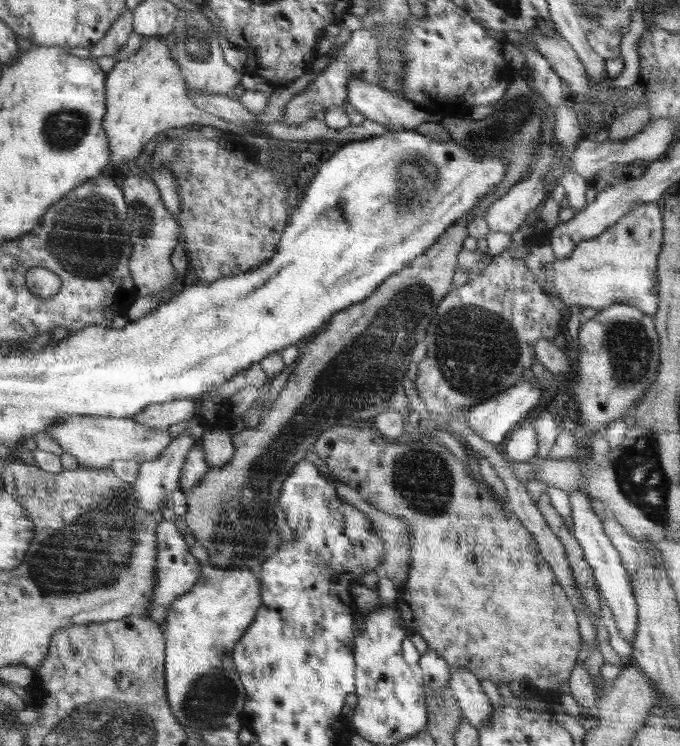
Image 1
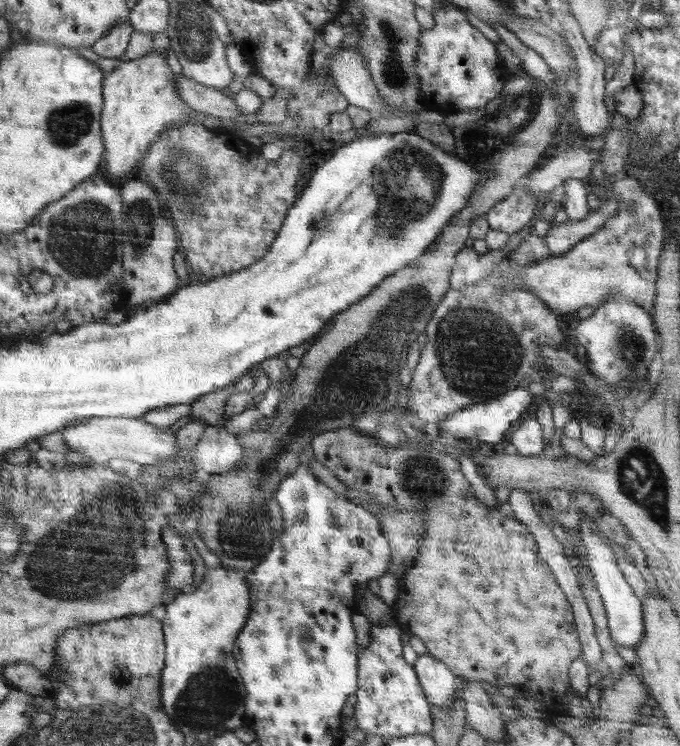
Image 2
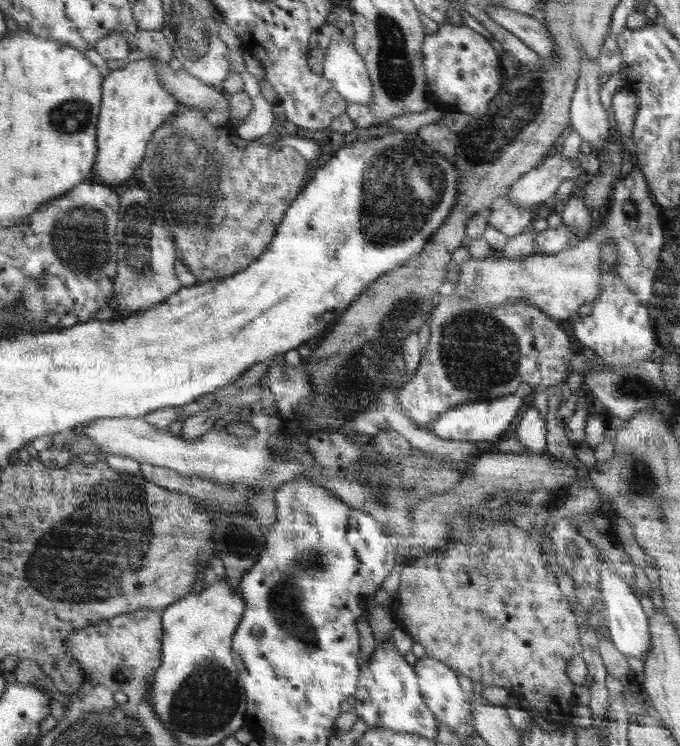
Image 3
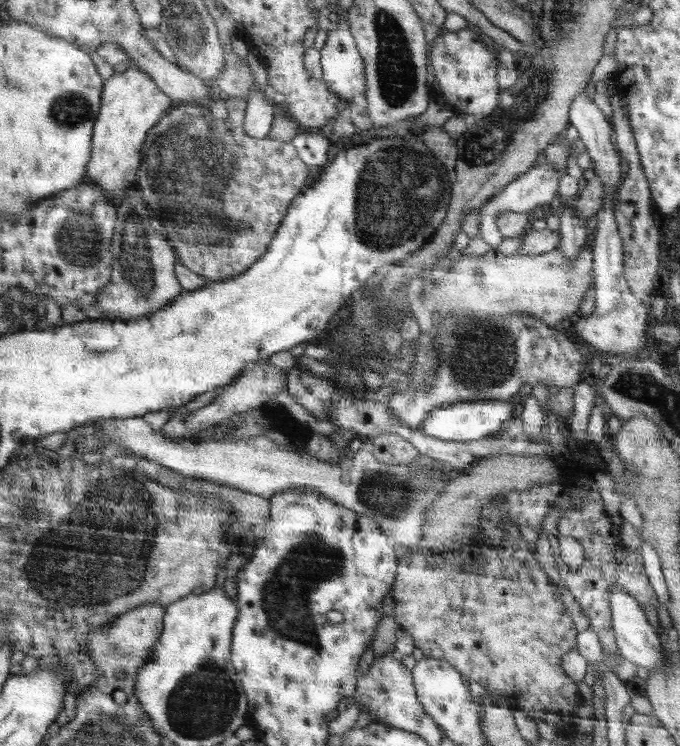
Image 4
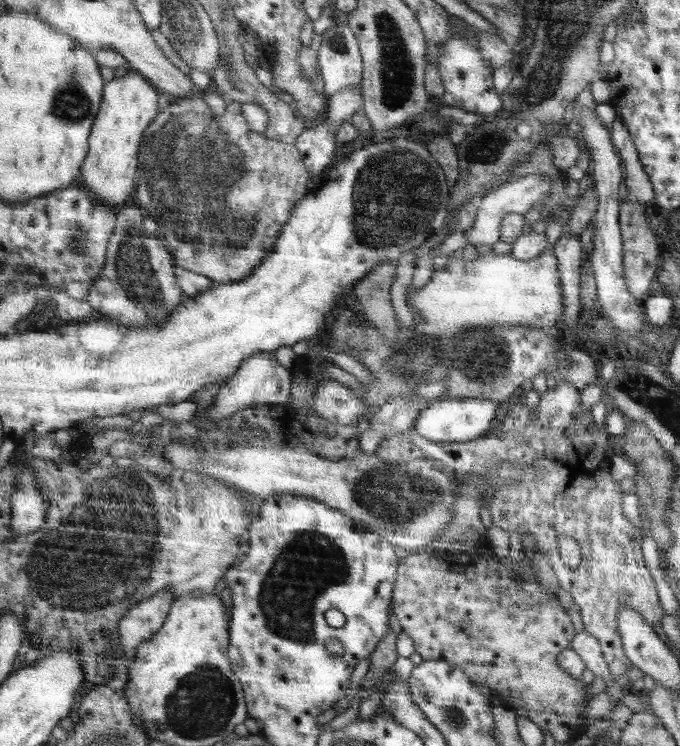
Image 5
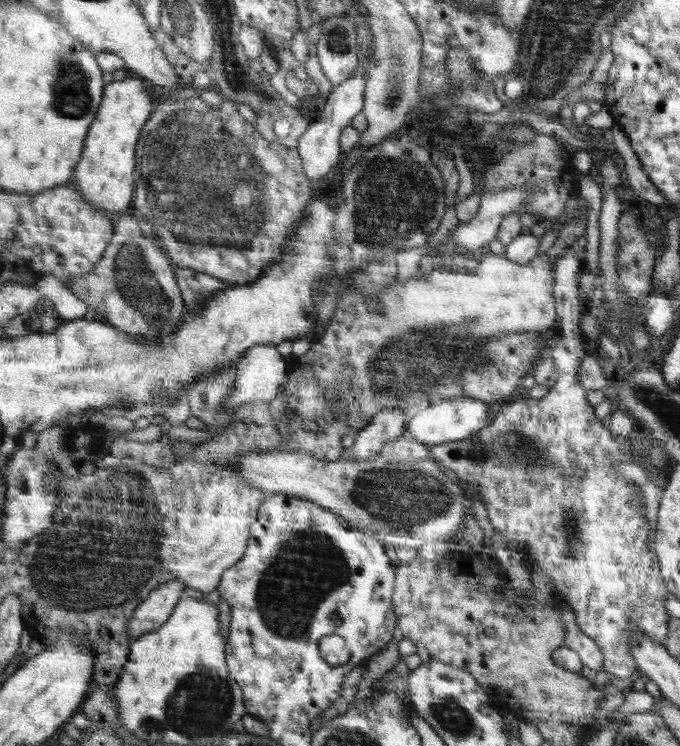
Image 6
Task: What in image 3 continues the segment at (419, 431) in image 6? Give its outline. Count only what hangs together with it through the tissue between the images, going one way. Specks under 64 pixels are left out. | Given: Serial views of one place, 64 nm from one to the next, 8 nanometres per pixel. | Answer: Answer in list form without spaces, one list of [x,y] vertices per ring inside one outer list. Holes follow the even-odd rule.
[[[515,392],[515,396],[503,396],[499,400],[491,402],[479,402],[479,404],[465,404],[453,410],[447,410],[435,418],[427,430],[433,432],[441,440],[459,440],[459,442],[497,442],[501,440],[501,432],[507,428],[511,418],[515,418],[517,410],[521,408],[521,394]]]

